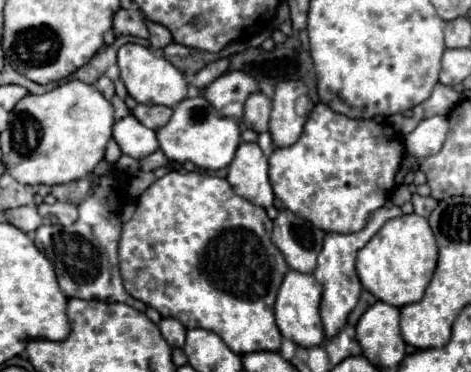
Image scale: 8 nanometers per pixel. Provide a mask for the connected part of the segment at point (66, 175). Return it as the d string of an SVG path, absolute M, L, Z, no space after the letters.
M81 80L65 82L41 96L27 94L9 114L9 128L1 134L1 160L21 184L57 186L85 178L103 160L113 122L113 106Z

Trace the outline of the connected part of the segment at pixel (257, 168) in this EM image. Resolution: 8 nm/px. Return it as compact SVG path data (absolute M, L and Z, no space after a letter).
M241 142L233 162L229 164L227 180L231 188L253 202L255 206L269 208L273 204L273 188L269 184L269 162L255 142Z

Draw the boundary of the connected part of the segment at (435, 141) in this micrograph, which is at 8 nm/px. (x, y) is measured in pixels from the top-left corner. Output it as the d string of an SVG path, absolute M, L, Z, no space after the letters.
M433 116L427 120L421 120L419 126L405 136L405 150L411 156L425 158L443 146L443 140L447 136L447 118L445 116Z

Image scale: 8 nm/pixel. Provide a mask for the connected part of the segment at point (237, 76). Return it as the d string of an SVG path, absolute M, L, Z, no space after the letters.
M229 72L219 76L205 92L207 100L223 112L223 116L235 116L235 120L241 120L243 116L243 102L251 92L257 92L257 82L245 74L245 72Z

